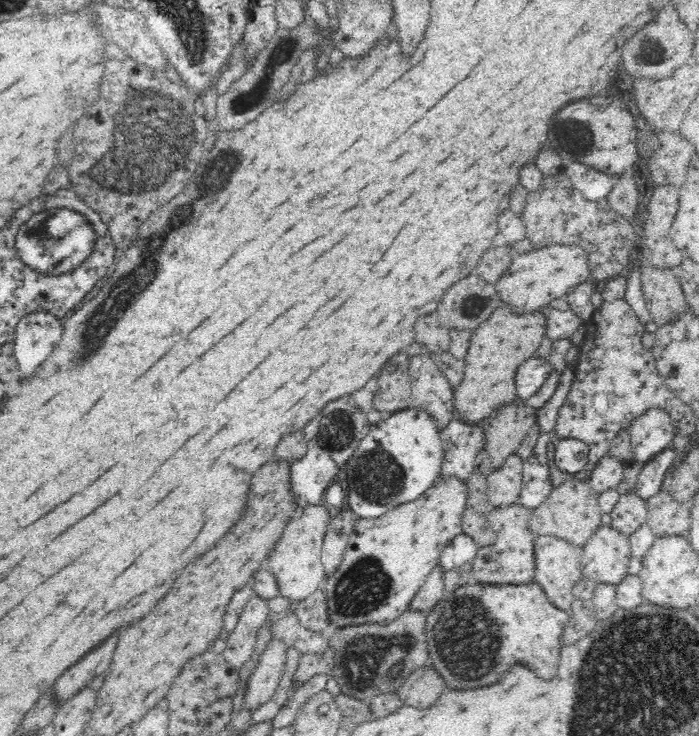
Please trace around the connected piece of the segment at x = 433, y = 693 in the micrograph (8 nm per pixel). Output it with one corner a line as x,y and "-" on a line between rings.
416,668
404,677
394,694
408,706
426,708
426,706
434,704
444,690
446,690
446,682
442,680
442,676
436,670

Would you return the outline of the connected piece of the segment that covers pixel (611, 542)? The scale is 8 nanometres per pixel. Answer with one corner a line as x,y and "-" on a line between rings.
602,526
596,530
596,534
582,548
584,548
582,570
588,578
596,582
604,582
604,584
618,584
622,582
624,576
628,575
628,562
632,557
629,538
613,527

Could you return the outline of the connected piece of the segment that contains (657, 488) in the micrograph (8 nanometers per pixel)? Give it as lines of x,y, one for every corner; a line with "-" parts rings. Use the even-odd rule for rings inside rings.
665,447
662,452
658,452
648,463
644,464
638,476
638,482
633,488
633,493
642,498
645,502
651,497
661,492
661,486
668,468
678,455
678,451
673,447

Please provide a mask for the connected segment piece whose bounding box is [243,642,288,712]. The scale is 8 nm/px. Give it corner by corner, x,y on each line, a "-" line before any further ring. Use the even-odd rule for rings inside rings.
273,642
268,644
259,656
255,670
250,674
246,685
243,710
254,712
274,696
286,668
287,648
286,644

